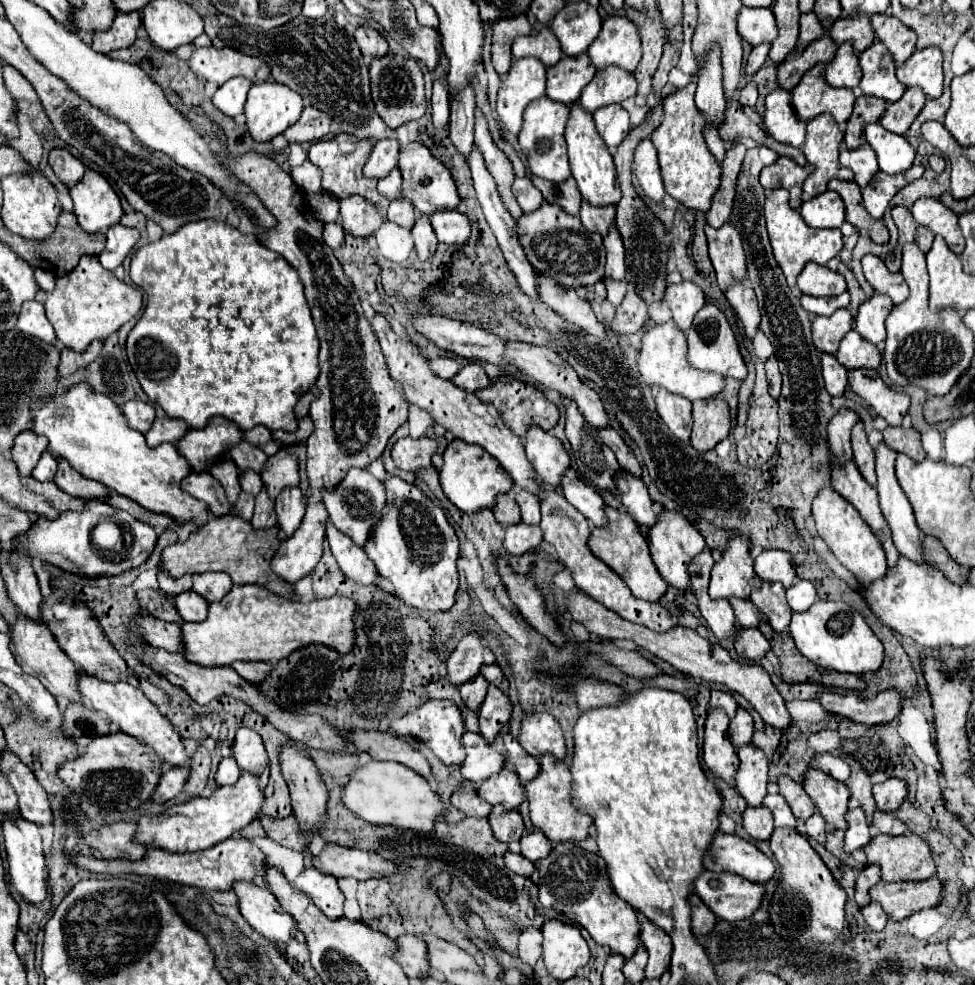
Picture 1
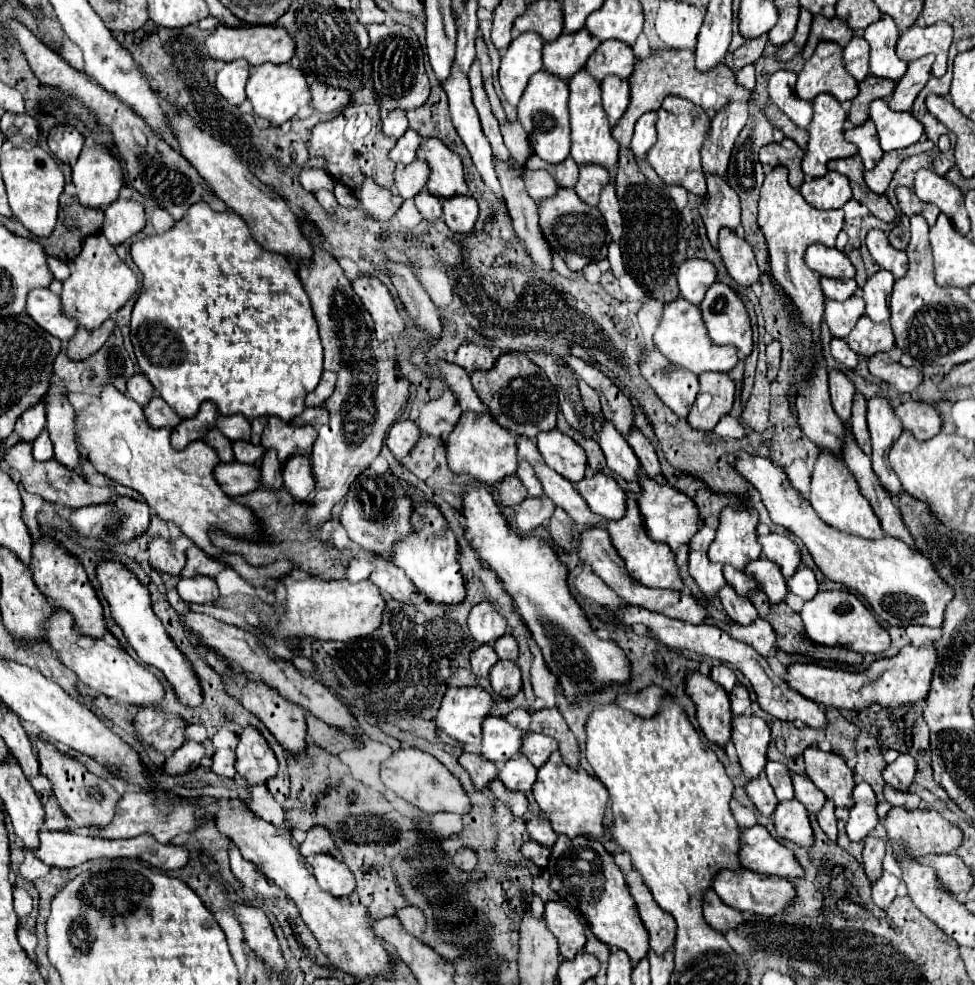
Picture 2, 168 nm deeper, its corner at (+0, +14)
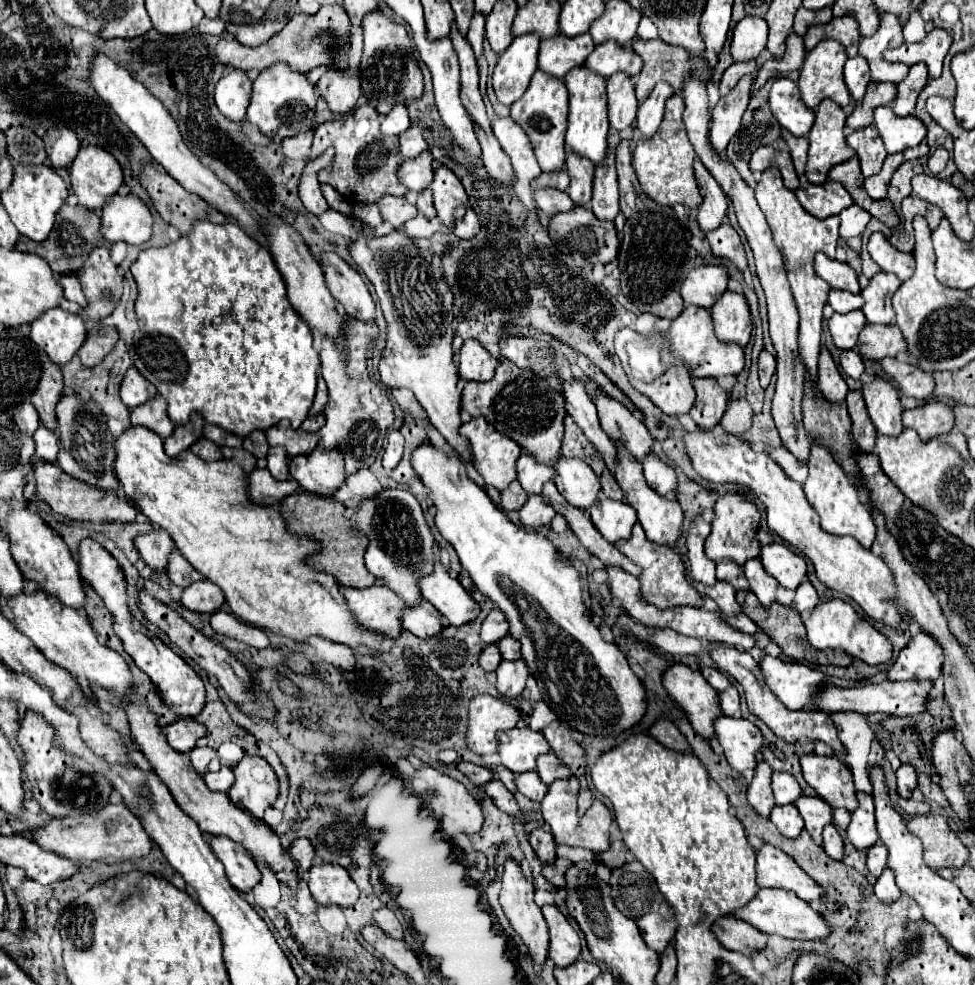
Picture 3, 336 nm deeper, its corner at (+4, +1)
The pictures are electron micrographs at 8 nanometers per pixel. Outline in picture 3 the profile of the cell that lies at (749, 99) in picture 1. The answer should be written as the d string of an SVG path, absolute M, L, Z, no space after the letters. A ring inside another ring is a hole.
M745 75L739 79L737 87L731 93L723 95L713 109L711 125L709 125L709 143L717 155L723 155L735 131L739 131L739 123L743 113L747 111L749 97L751 97L753 75Z

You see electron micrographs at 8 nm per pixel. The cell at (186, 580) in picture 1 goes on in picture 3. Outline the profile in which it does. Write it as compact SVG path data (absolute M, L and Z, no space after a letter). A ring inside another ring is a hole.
M153 531L149 535L139 535L135 539L135 545L143 561L157 573L163 573L167 569L167 559L175 549L173 539L169 537L167 531Z

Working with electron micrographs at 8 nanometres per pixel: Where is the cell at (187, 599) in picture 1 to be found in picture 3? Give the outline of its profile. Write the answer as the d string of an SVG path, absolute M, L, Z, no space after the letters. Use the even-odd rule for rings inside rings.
M207 579L189 585L181 595L183 607L187 607L189 611L197 611L197 613L215 613L219 611L223 601L225 601L223 591Z

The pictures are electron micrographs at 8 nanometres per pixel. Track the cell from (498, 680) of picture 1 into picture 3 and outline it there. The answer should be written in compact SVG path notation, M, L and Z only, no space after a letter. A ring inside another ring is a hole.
M507 635L499 641L499 651L501 651L501 659L505 659L505 661L515 661L521 657L521 647L519 647L517 639L513 639L511 635Z

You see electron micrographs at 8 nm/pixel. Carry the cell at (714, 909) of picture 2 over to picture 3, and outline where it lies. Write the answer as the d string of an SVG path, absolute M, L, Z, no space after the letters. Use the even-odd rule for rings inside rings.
M731 915L717 919L711 925L711 931L715 933L715 937L719 939L719 943L725 949L737 951L737 953L743 953L743 955L749 955L751 951L759 951L767 943L765 933L761 933L759 929L755 929L749 923L739 921Z

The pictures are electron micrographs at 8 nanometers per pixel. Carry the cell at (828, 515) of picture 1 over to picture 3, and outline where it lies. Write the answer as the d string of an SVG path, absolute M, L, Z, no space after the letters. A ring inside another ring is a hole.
M813 443L813 447L811 447L809 477L803 485L803 491L805 491L811 507L815 507L817 515L821 517L823 531L827 531L831 535L851 535L865 549L871 549L873 539L875 539L875 523L871 517L871 509L865 503L861 503L857 487L853 485L853 481L849 481L847 473L839 467L839 463L833 459L833 455L829 455L829 451L817 443Z

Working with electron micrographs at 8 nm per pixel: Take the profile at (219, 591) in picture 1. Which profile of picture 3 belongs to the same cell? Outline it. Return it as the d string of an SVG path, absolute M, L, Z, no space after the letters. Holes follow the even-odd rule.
M175 549L175 551L171 553L171 557L169 557L167 575L169 575L169 579L171 579L177 587L181 587L181 589L187 589L191 583L205 579L199 571L195 571L195 569L191 567L191 563L189 563L177 549Z

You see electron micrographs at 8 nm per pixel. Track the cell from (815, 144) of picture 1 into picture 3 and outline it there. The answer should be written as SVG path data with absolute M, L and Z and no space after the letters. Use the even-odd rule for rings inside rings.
M831 99L821 101L815 109L815 125L809 131L809 159L805 167L805 177L809 183L825 183L831 167L845 163L855 155L855 151L851 151L845 143L843 127L843 109Z

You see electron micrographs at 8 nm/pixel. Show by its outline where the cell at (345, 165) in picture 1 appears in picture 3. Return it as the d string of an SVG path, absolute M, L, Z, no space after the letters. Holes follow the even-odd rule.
M361 105L345 119L325 121L315 129L315 139L311 147L311 159L323 155L325 149L333 147L335 157L331 167L325 167L325 171L319 171L317 179L319 183L327 183L333 189L337 189L343 197L347 197L349 203L361 203L371 205L381 195L395 195L403 197L407 189L397 181L397 169L401 165L399 157L399 143L397 137L385 137L379 131L379 115L371 105Z

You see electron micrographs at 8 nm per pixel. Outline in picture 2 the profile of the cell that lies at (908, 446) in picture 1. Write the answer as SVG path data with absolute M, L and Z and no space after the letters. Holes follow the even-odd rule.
M909 400L895 408L895 412L903 422L903 428L911 430L919 440L929 440L941 432L941 414L929 402Z

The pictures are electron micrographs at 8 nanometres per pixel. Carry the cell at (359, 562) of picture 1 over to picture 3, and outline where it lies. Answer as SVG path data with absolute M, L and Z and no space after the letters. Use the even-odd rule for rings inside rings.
M421 601L419 605L413 607L405 607L401 611L401 625L411 631L413 635L425 639L431 635L437 635L439 629L445 625L439 611L429 603L429 601Z

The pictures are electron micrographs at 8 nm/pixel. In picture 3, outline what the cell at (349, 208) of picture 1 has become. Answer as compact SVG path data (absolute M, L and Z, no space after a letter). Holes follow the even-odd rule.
M383 195L377 201L377 207L379 207L379 213L383 215L383 221L389 221L393 229L399 229L405 221L409 221L417 215L417 207L411 205L405 197Z

